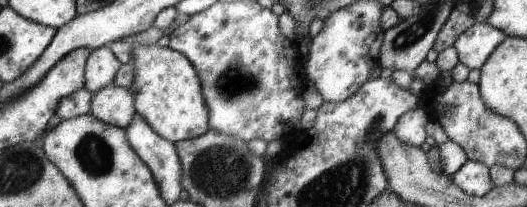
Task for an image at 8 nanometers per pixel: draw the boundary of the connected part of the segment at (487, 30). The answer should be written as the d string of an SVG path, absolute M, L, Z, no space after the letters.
M485 22L473 25L455 40L459 61L471 69L483 67L489 56L504 43L506 35Z

